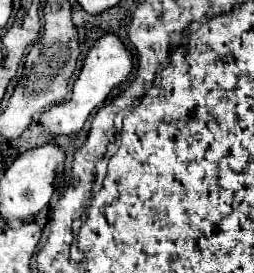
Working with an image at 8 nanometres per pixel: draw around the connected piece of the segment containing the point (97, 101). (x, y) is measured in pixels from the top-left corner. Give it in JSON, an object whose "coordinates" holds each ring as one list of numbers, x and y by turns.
{"coordinates":[[115,32,103,34,93,44,93,48,89,50,89,54,87,54,87,58,83,62,83,70,81,70,81,74,79,74,79,78,77,78,77,82,73,86,71,100,43,112,43,116,41,116,43,128,47,132,51,132,51,134,77,134,83,128,89,114,95,108,101,108,105,104,105,100,113,92,113,88,121,86,129,78,131,70,133,70,133,54,131,54,131,50,119,40,119,36]]}

